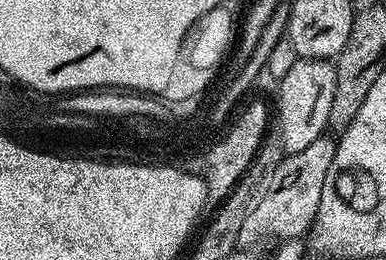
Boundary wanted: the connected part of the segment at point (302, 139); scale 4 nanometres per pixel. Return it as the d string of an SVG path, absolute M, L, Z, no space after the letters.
M299 58L296 64L292 64L292 69L289 70L288 76L284 76L277 83L278 86L278 127L276 133L282 139L282 146L286 150L287 155L301 152L304 148L308 148L308 144L312 144L312 140L323 137L327 133L330 121L328 120L328 112L332 112L332 96L336 92L336 72L334 66L325 58Z

